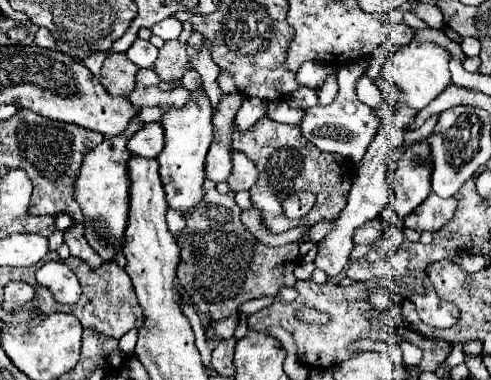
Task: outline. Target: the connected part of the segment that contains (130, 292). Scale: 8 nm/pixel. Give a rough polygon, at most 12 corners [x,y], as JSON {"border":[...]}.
{"border":[[78,257],[74,305],[38,291],[44,315],[72,313],[82,327],[120,339],[142,327],[130,277],[118,263],[92,269]]}

